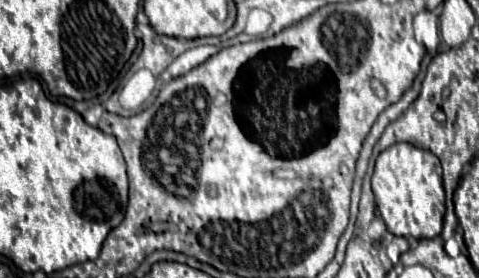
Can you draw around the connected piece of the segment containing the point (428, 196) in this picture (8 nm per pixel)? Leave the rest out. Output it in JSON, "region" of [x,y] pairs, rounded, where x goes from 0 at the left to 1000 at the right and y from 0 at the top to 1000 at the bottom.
{"region":[[[823,514],[793,550],[781,594],[777,687],[785,701],[785,745],[818,845],[864,860],[919,845],[931,766],[921,619],[919,576],[906,554],[856,514]]]}

